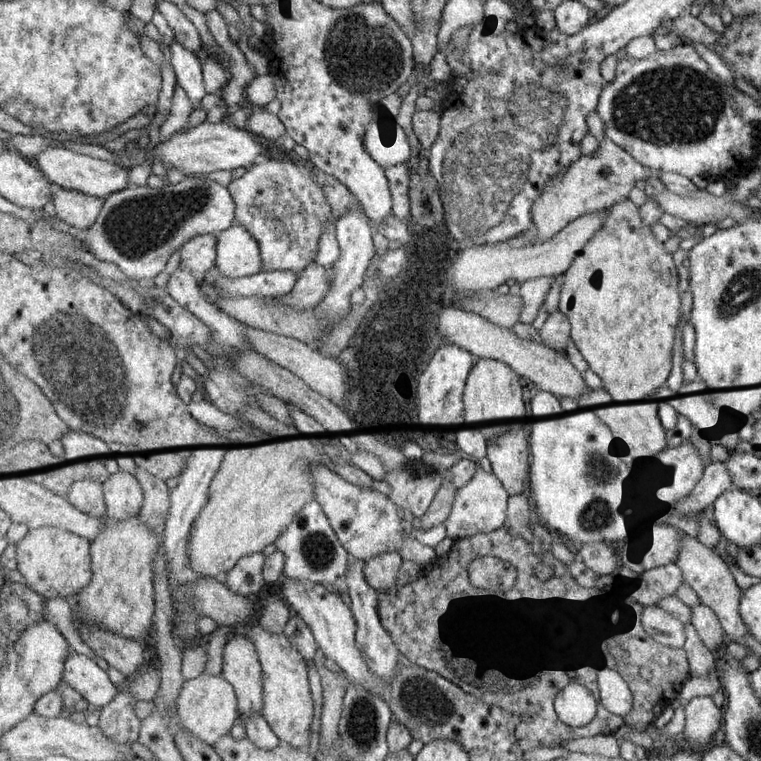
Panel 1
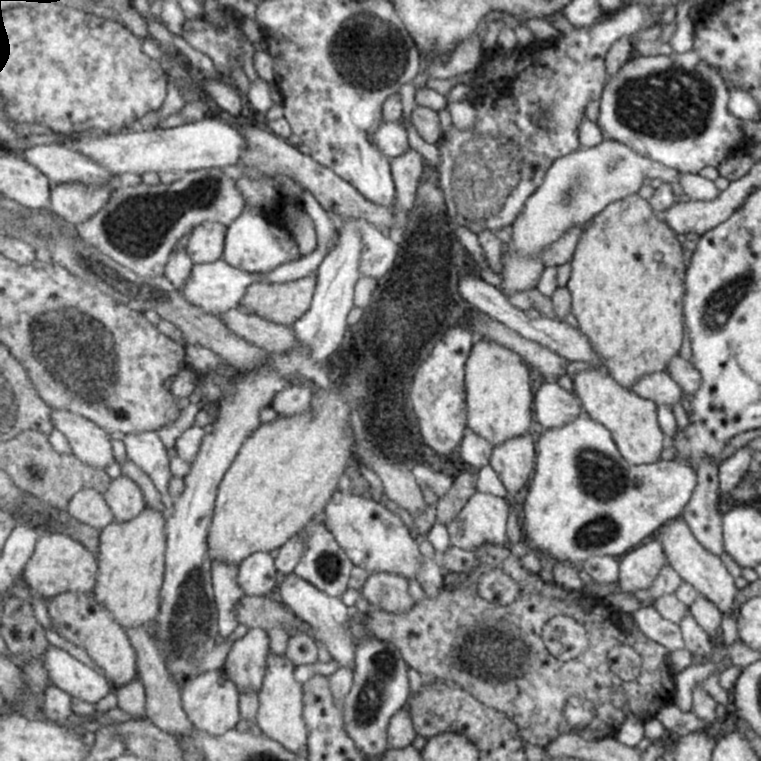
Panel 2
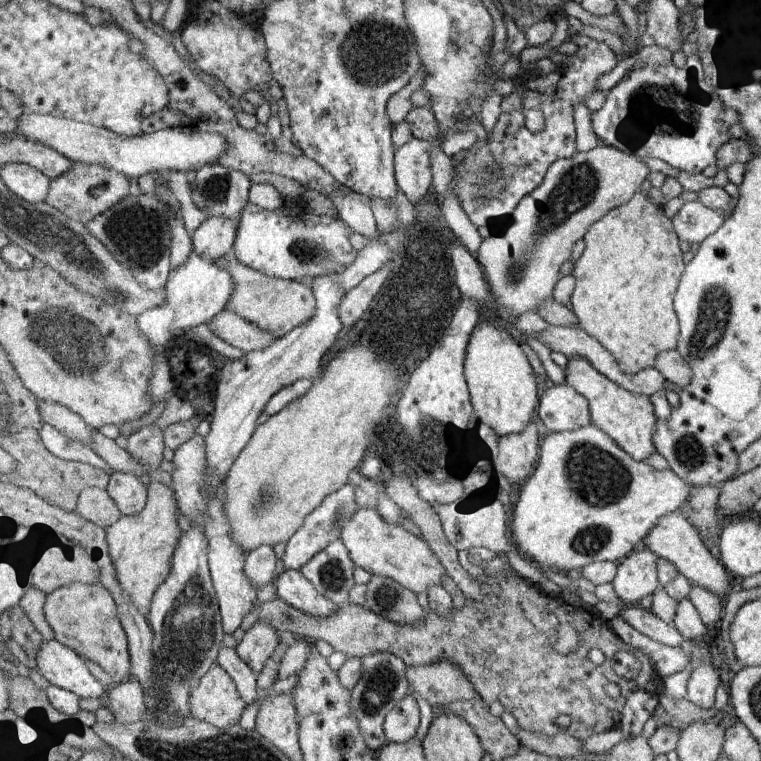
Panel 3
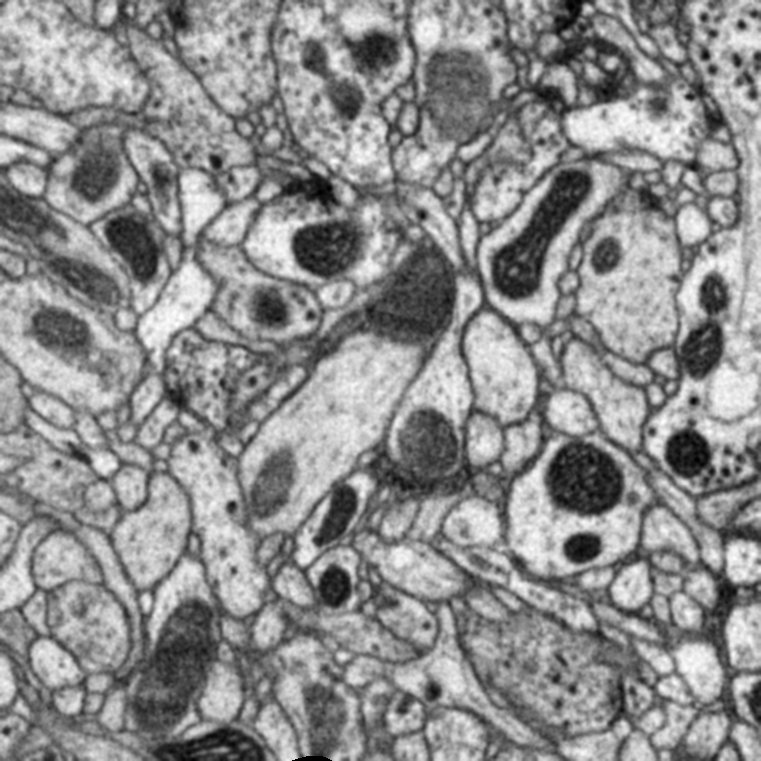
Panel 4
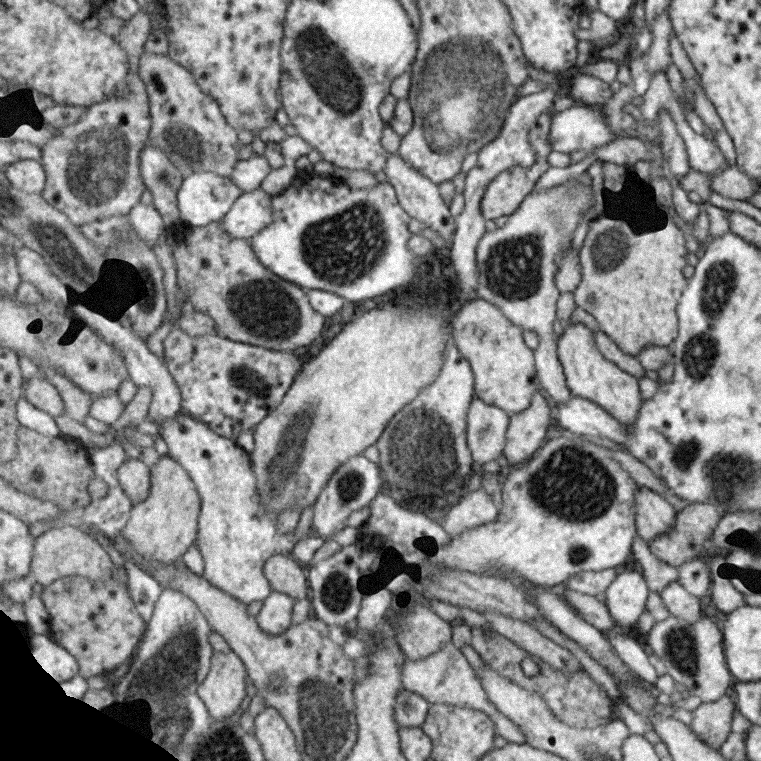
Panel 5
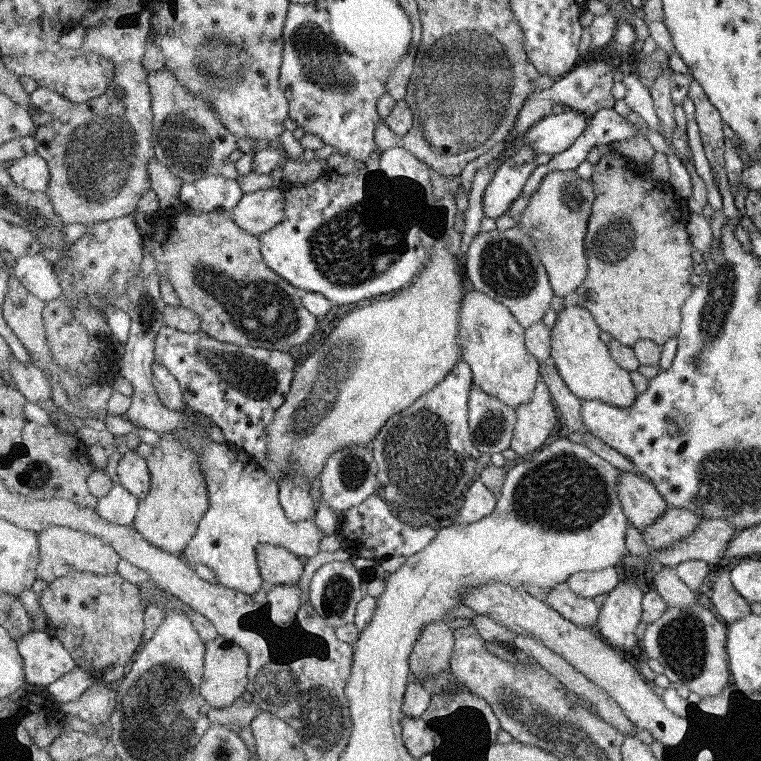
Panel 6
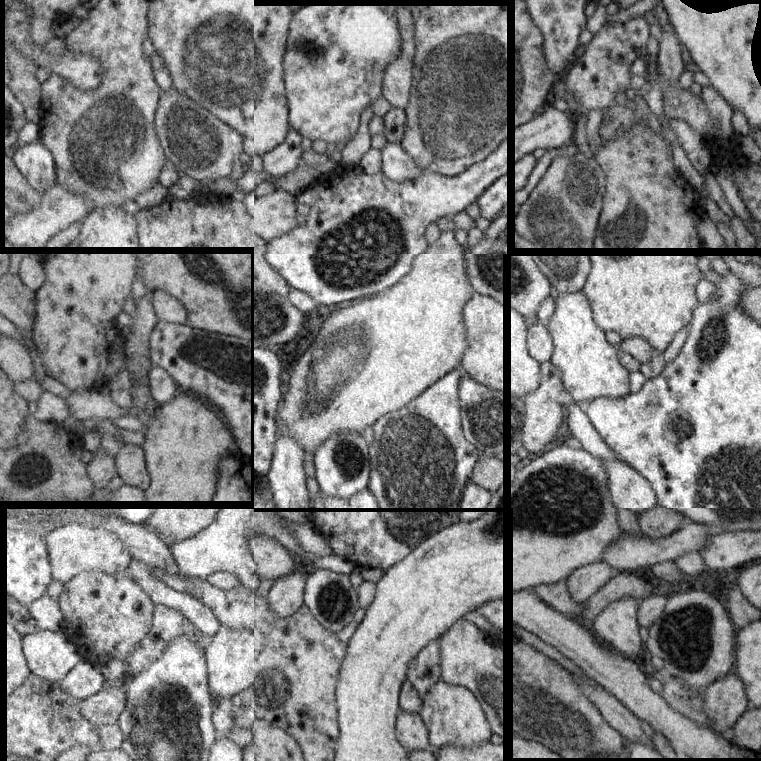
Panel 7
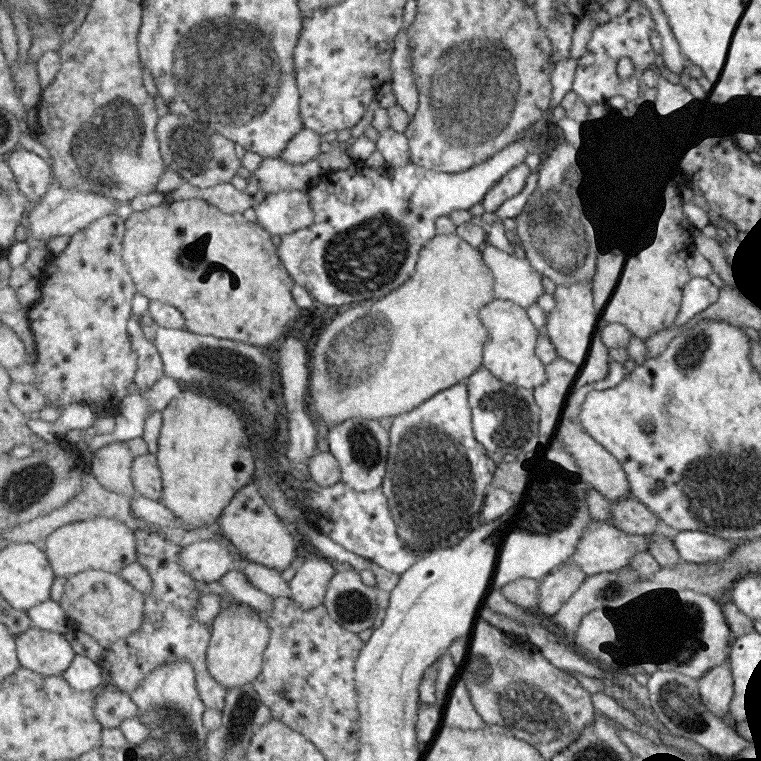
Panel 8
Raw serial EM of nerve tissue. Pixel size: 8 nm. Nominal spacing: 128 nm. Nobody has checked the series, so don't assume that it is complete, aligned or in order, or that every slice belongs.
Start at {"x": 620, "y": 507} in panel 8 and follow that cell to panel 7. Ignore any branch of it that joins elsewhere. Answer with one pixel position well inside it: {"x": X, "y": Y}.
{"x": 663, "y": 521}

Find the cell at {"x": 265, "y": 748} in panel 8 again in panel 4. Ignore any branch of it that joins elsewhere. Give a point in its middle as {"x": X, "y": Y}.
{"x": 273, "y": 723}

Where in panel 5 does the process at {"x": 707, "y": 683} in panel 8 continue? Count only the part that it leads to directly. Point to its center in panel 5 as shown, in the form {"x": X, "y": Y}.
{"x": 713, "y": 722}

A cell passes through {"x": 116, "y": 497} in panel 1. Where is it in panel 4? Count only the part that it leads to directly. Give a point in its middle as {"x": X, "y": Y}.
{"x": 131, "y": 484}

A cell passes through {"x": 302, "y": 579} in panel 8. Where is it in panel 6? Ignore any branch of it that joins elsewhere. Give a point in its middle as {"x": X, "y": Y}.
{"x": 282, "y": 603}

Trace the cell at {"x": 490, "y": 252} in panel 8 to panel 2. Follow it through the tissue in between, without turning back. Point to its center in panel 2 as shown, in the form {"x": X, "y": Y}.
{"x": 580, "y": 186}

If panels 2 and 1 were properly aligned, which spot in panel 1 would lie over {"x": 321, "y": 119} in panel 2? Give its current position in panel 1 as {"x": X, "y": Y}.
{"x": 322, "y": 123}

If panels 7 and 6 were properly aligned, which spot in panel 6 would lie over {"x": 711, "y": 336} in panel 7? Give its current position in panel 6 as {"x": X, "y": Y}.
{"x": 708, "y": 334}

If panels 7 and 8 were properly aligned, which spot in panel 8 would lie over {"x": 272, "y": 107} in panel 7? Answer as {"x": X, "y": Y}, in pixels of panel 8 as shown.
{"x": 278, "y": 104}

